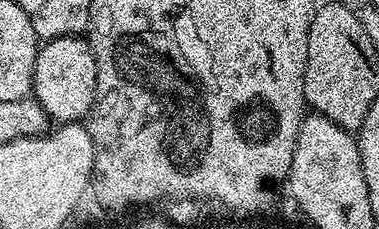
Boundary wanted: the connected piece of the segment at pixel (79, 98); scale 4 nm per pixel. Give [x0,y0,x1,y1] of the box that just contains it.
[32,35,96,124]

